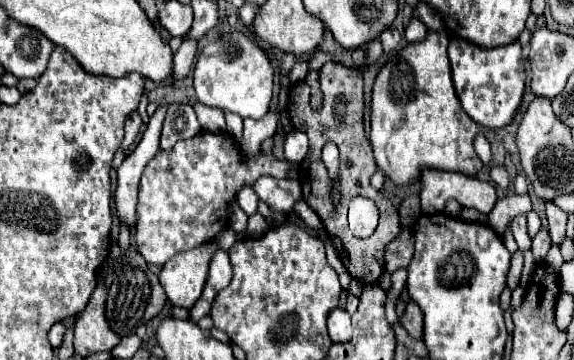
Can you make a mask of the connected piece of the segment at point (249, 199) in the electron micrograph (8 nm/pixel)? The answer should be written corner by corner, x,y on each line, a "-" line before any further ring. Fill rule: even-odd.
244,187
240,193
238,193
238,205
242,207
242,211
246,211
248,215
254,215
258,211
258,195
254,193
252,187

